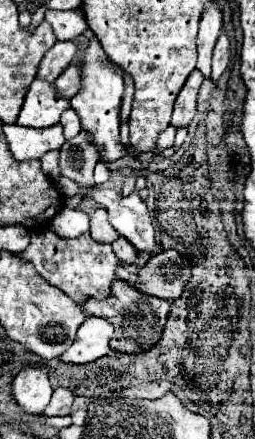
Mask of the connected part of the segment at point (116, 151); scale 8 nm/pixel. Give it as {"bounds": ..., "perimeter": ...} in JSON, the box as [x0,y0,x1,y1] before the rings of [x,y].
{"bounds":[71,38,125,162],"perimeter":[[[93,38],[89,40],[85,60],[83,60],[83,88],[77,96],[71,98],[71,108],[79,114],[81,130],[89,134],[89,140],[97,146],[97,154],[101,162],[115,162],[119,160],[125,150],[119,140],[119,112],[121,112],[121,98],[123,98],[123,76],[121,70],[109,62],[107,54],[103,52],[101,44]]]}

